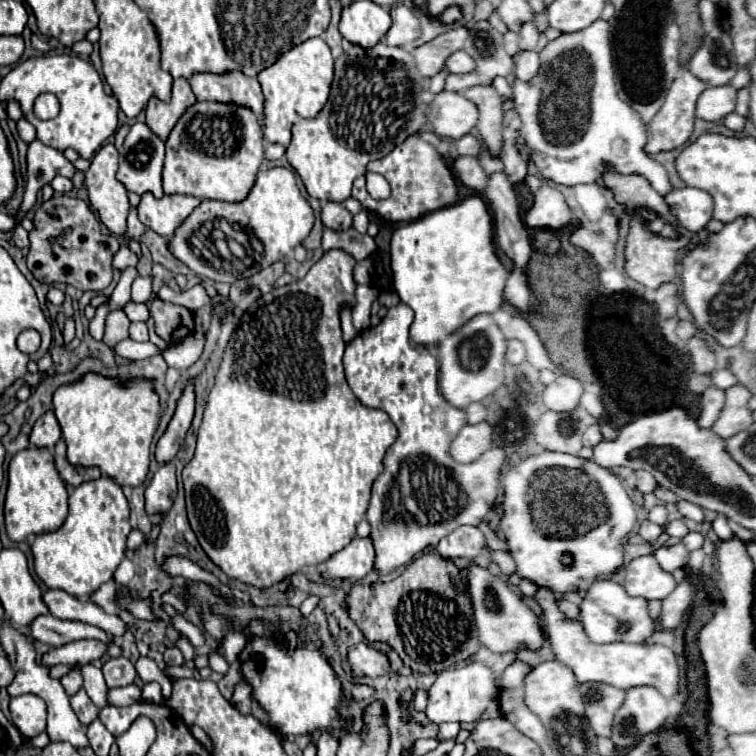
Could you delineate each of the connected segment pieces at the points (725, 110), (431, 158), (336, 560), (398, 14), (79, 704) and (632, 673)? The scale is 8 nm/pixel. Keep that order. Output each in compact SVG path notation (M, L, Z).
M726 84L720 88L706 88L696 102L696 116L710 122L720 122L724 116L734 112L736 90Z
M410 136L404 144L396 146L388 156L374 160L368 164L368 172L378 172L382 174L390 188L392 194L386 200L374 200L368 192L366 192L366 178L356 178L354 180L354 188L352 188L352 198L360 200L360 204L364 206L364 210L378 214L384 220L390 222L412 222L418 220L420 216L452 206L458 202L458 186L456 180L450 172L450 168L446 166L446 162L442 160L442 156L438 154L438 150L428 144L426 140L422 140L420 136Z
M354 538L346 548L326 560L324 580L362 580L374 568L374 546L370 538Z
M396 6L390 10L390 16L392 16L392 26L386 32L388 46L404 46L420 36L418 18L412 14L410 8Z
M80 688L72 698L70 698L70 704L78 716L78 720L88 726L94 718L98 718L98 708L92 704L92 700L88 700L88 694L84 692L84 688Z
M538 588L534 600L544 612L544 634L558 662L572 668L576 680L582 682L604 682L622 690L632 686L654 686L662 696L672 698L678 692L678 662L670 648L662 644L594 644L588 640L578 620L568 620L556 606L556 596L548 588Z

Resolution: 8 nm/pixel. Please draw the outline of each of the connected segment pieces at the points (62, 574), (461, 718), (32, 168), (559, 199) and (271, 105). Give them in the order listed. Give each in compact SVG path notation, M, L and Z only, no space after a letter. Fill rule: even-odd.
M110 478L84 482L69 493L68 518L50 534L38 534L32 542L36 574L48 588L60 588L76 598L88 598L100 584L114 576L116 566L126 552L126 536L130 534L130 504L122 488Z
M480 662L466 664L464 668L450 668L438 674L436 682L428 688L428 706L426 706L426 718L428 722L442 724L442 722L476 722L488 708L490 700L496 696L498 684L494 680L494 674L488 666Z
M34 140L28 144L28 180L26 180L26 192L22 200L22 212L18 220L26 216L26 212L36 204L36 192L54 180L54 176L66 176L72 178L74 166L64 158L60 150L54 150L50 146L44 146L40 140Z
M528 174L524 182L534 196L532 208L526 210L524 214L524 222L530 228L550 228L550 230L564 228L572 218L564 196L538 176Z
M310 38L284 52L276 64L258 74L264 92L264 136L268 142L290 144L290 126L296 116L312 118L326 104L334 78L334 56L322 38Z

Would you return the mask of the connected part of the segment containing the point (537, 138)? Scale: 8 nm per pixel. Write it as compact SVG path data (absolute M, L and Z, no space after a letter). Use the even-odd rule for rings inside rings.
M596 20L590 28L576 34L562 34L558 40L548 42L548 46L540 52L540 72L528 80L514 80L512 96L514 108L522 118L520 138L528 146L536 172L542 178L550 178L558 184L576 186L600 180L604 172L604 162L608 162L620 174L642 174L656 192L662 196L672 190L666 170L660 162L652 160L642 148L646 144L646 126L640 120L640 114L634 108L628 108L624 100L620 100L616 82L614 82L614 66L612 66L612 50L608 38L608 22Z

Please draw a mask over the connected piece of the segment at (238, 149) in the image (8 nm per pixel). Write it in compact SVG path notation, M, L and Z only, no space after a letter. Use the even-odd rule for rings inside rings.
M202 100L180 116L166 140L164 192L240 202L252 190L262 160L262 126L254 112L238 104Z

